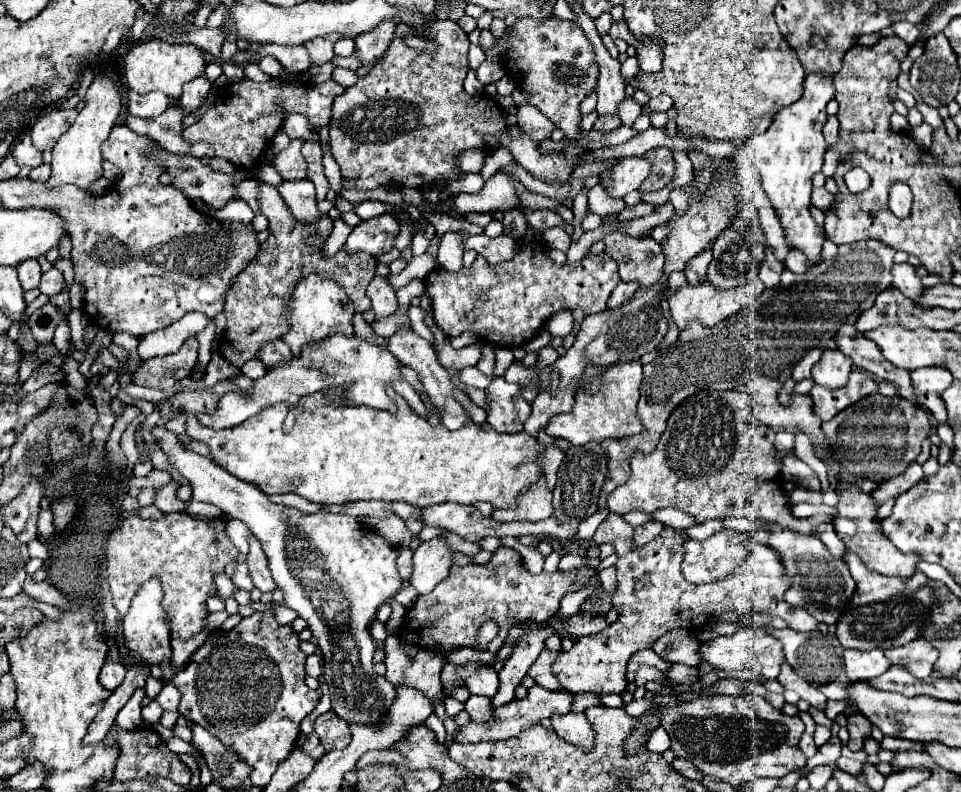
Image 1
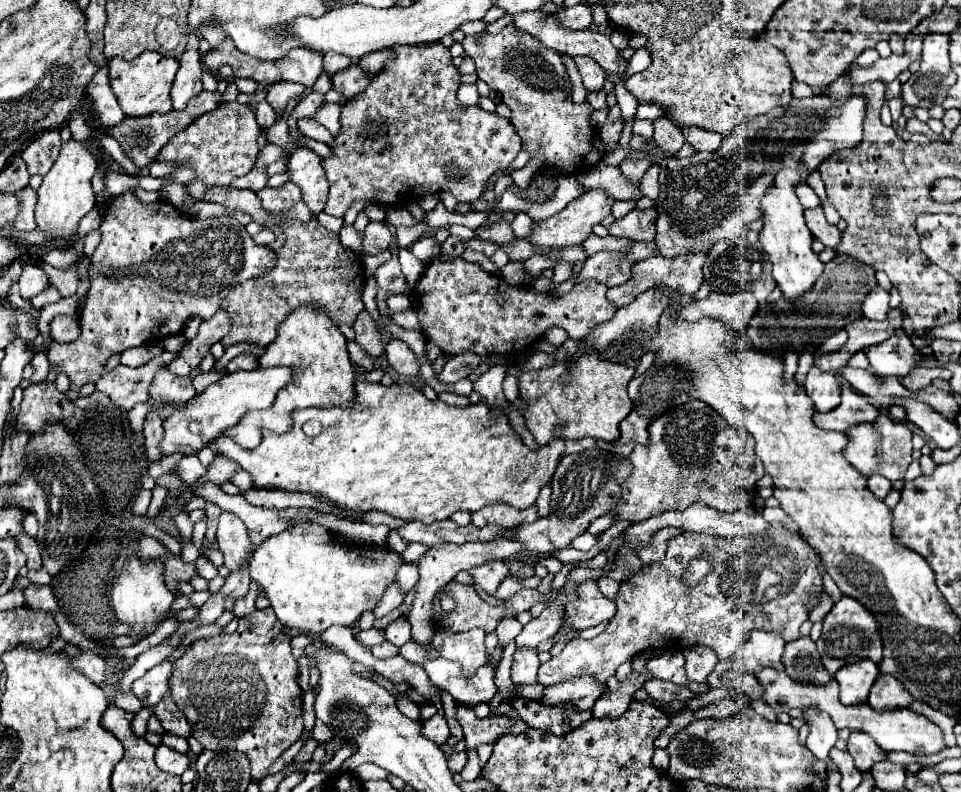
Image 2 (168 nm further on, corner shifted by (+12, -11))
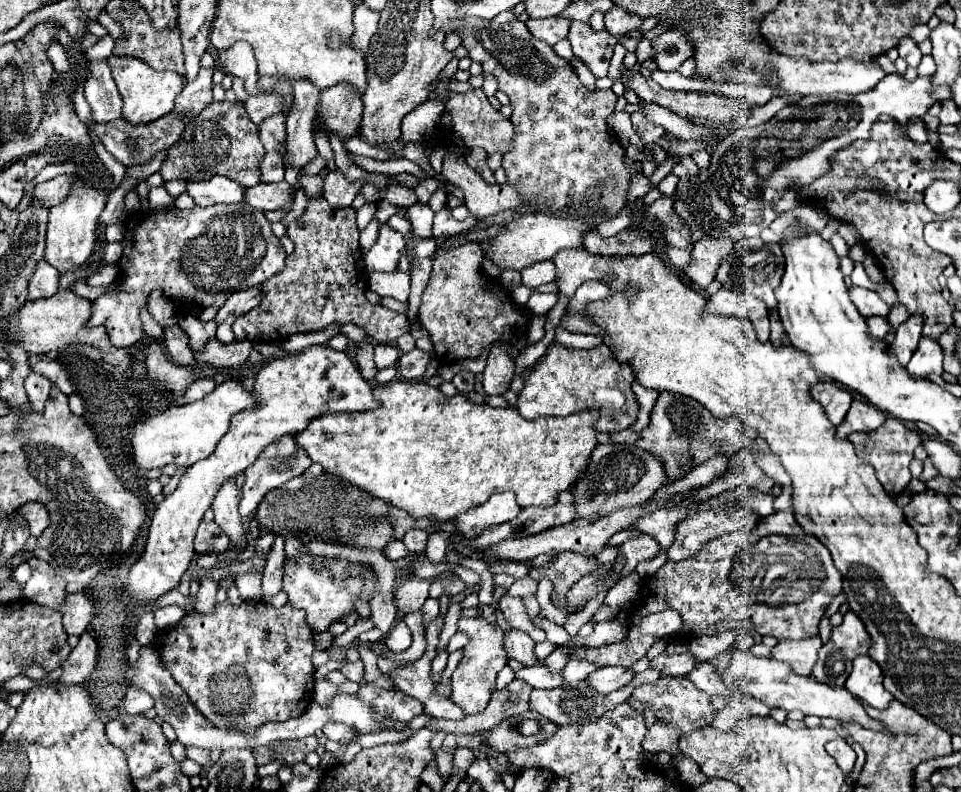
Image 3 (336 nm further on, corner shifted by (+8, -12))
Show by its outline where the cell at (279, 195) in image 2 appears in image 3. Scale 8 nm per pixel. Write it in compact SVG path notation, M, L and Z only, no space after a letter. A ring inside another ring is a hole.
M286 181L258 183L254 187L244 189L244 201L254 209L258 207L262 211L276 211L288 205L290 197L292 197L292 187Z

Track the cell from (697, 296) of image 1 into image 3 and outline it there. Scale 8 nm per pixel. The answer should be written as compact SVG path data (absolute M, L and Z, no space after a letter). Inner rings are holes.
M722 287L716 295L708 299L706 313L718 313L728 317L742 317L750 319L754 323L754 329L758 333L758 339L766 343L770 339L770 321L768 321L768 309L764 301L750 293L738 293L732 289Z

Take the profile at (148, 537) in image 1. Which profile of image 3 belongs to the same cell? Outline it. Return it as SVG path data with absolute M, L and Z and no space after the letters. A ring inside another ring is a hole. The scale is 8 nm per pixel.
M128 687L126 691L126 699L124 699L124 709L128 715L142 715L148 709L152 709L154 699L150 693L146 691L138 691L134 687Z

